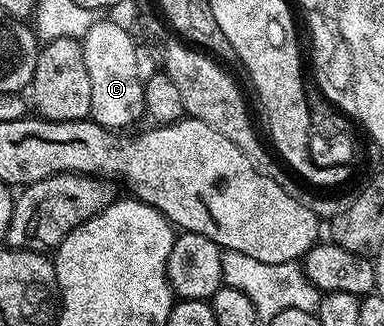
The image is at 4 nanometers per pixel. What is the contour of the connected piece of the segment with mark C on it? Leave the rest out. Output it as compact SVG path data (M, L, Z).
M96 19L81 40L85 68L88 69L89 84L92 85L90 119L110 130L122 130L145 114L144 81L139 74L137 44L120 22Z

